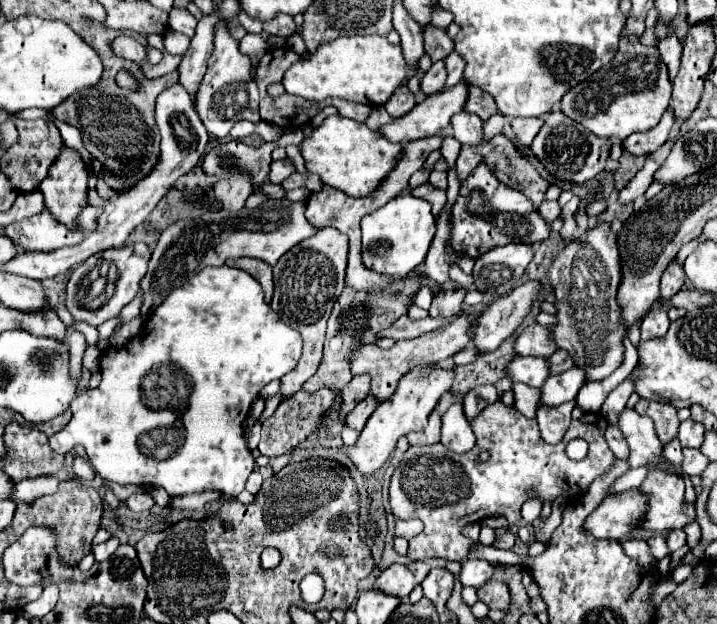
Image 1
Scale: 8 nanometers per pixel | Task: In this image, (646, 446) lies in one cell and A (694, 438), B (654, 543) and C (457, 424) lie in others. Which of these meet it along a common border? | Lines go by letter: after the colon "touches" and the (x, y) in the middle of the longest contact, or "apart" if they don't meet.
A: apart
B: apart
C: apart

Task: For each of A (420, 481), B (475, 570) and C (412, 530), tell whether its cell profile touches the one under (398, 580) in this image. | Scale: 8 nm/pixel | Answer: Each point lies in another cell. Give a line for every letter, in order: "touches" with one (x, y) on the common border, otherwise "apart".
A: touches (418, 560)
B: apart
C: apart

